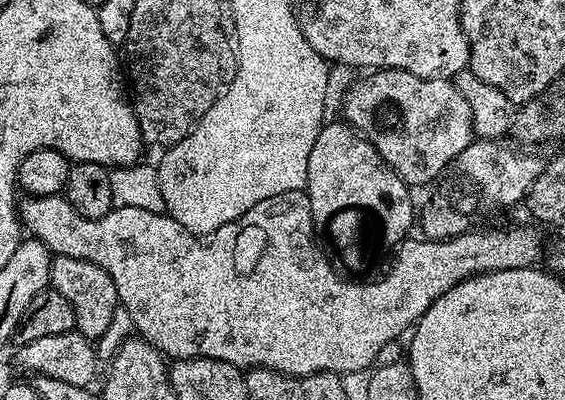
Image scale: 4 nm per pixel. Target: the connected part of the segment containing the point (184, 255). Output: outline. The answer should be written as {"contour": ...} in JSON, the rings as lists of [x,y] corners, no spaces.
{"contour":[[[303,190],[277,194],[273,198],[265,198],[265,202],[257,202],[257,206],[253,206],[253,210],[241,214],[241,218],[221,226],[206,238],[195,236],[189,230],[185,230],[185,226],[181,226],[181,222],[177,222],[172,216],[164,213],[150,213],[147,210],[138,209],[136,206],[114,207],[109,214],[105,214],[105,218],[90,220],[89,218],[81,218],[81,214],[77,214],[77,210],[73,210],[73,206],[69,206],[67,197],[63,194],[58,196],[27,196],[24,201],[24,204],[22,201],[17,208],[22,227],[26,231],[28,228],[31,231],[28,233],[34,239],[39,240],[55,256],[81,258],[101,266],[101,270],[105,270],[105,274],[109,274],[113,278],[113,286],[117,286],[120,305],[129,310],[132,329],[142,339],[151,343],[158,352],[162,352],[164,357],[184,360],[194,356],[204,356],[221,362],[229,362],[234,368],[240,370],[271,368],[274,372],[280,372],[282,376],[312,376],[318,372],[344,374],[370,369],[376,363],[381,348],[386,343],[398,341],[401,337],[399,335],[403,331],[406,333],[445,290],[460,284],[462,280],[467,280],[470,276],[480,276],[486,272],[496,272],[497,270],[513,270],[514,268],[529,268],[538,265],[540,263],[539,258],[543,252],[545,254],[543,236],[538,232],[540,229],[531,222],[526,222],[527,224],[511,224],[508,228],[483,228],[480,232],[472,230],[463,232],[459,236],[454,236],[448,240],[429,240],[426,238],[414,240],[414,238],[408,238],[401,241],[394,249],[395,257],[391,260],[391,269],[384,274],[383,280],[371,280],[368,284],[358,284],[355,280],[342,280],[331,269],[331,264],[323,257],[322,250],[315,245],[317,221],[311,213],[311,200],[307,197],[306,191]]]}

